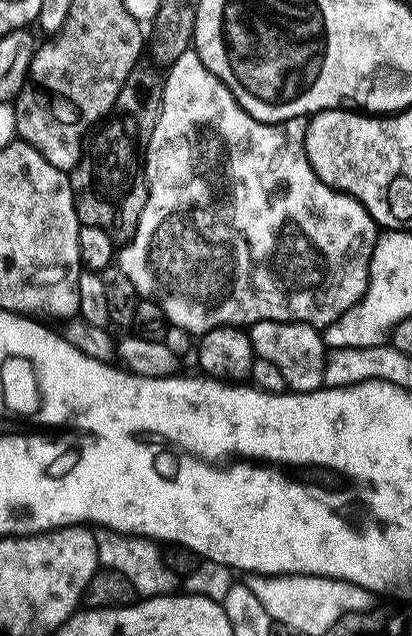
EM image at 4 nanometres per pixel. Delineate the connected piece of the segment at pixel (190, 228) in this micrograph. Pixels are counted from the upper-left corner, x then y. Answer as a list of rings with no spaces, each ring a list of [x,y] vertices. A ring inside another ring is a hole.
[[[193,48],[186,50],[178,60],[171,64],[165,76],[167,78],[164,78],[162,82],[162,110],[158,113],[158,119],[150,137],[150,145],[146,147],[144,155],[144,165],[146,168],[146,203],[144,204],[144,212],[140,212],[140,220],[138,221],[134,238],[117,251],[117,266],[122,269],[124,276],[128,276],[128,280],[132,280],[132,284],[136,284],[136,292],[139,299],[156,299],[164,312],[167,323],[176,328],[184,328],[192,336],[204,335],[212,328],[220,328],[221,326],[249,328],[255,322],[262,322],[263,320],[276,320],[278,322],[276,288],[274,288],[272,280],[264,280],[260,276],[250,278],[250,270],[252,271],[250,257],[254,252],[266,252],[264,244],[270,244],[272,228],[286,226],[286,230],[284,230],[286,238],[302,238],[300,240],[302,246],[304,246],[302,254],[316,254],[316,256],[296,256],[296,260],[292,264],[284,264],[282,268],[276,270],[276,274],[290,274],[284,268],[300,268],[298,264],[300,264],[302,258],[306,258],[306,262],[310,266],[314,262],[316,264],[316,280],[318,280],[316,292],[318,294],[316,294],[316,298],[300,298],[300,304],[296,302],[294,310],[298,314],[298,322],[300,324],[308,324],[315,328],[330,326],[341,314],[348,312],[348,308],[355,306],[364,296],[366,285],[370,279],[372,252],[380,237],[378,223],[374,221],[374,218],[355,198],[351,198],[349,194],[343,194],[341,190],[334,190],[328,184],[324,184],[320,180],[320,176],[316,176],[316,172],[306,155],[306,118],[290,118],[287,122],[261,122],[252,116],[248,116],[248,112],[244,112],[244,108],[240,108],[240,104],[232,96],[232,92],[228,92],[228,88],[224,83],[216,76],[212,76],[212,72],[208,72],[204,68],[204,64]],[[236,218],[248,220],[248,240],[236,236]]]

